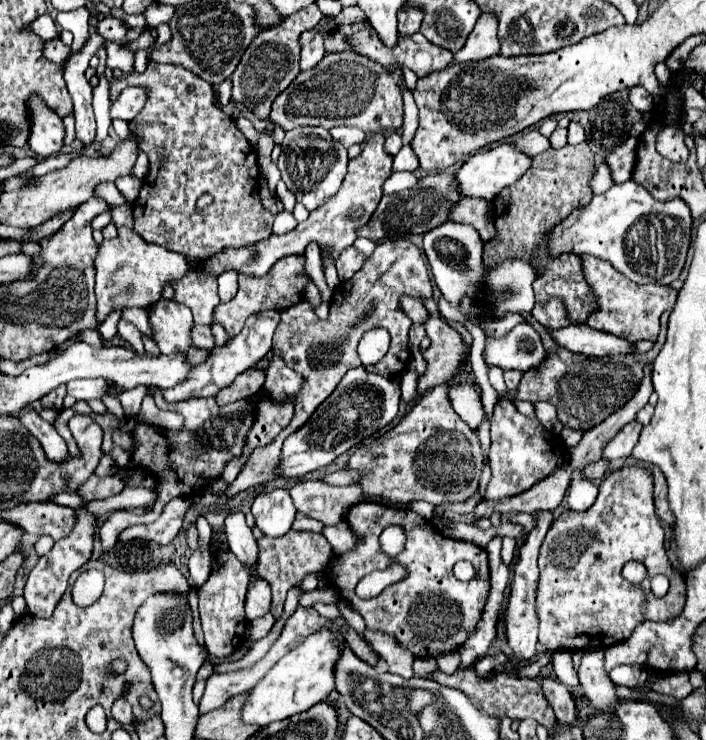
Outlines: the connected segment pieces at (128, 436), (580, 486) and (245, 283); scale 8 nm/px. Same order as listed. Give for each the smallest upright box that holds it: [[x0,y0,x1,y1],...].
[[54,394,254,550],[568,470,598,512],[214,256,310,336]]

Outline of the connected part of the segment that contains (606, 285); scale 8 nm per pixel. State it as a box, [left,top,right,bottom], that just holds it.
[580,256,678,343]

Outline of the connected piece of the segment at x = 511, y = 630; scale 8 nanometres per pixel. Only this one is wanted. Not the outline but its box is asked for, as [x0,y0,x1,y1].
[504,512,554,662]

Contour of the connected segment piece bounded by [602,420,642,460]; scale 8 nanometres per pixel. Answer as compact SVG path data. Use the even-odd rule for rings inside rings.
M632 420L628 422L626 426L620 428L620 432L604 446L602 450L602 458L608 458L608 460L616 460L616 458L628 458L632 448L636 446L638 442L638 436L640 436L640 430L642 430L642 424Z

